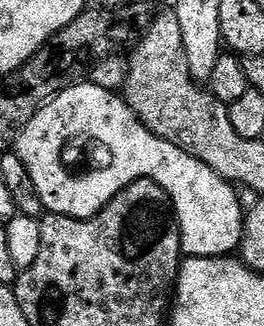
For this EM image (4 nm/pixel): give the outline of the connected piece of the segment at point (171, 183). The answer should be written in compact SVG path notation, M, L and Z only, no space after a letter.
M76 83L55 94L41 107L41 111L37 111L37 115L33 115L33 119L29 119L25 131L21 131L17 152L25 167L29 167L29 175L33 175L33 187L47 213L92 217L100 213L122 189L147 177L170 195L175 219L179 222L181 247L187 257L226 257L242 246L245 210L239 201L239 189L217 175L213 167L150 133L118 92L90 83Z

